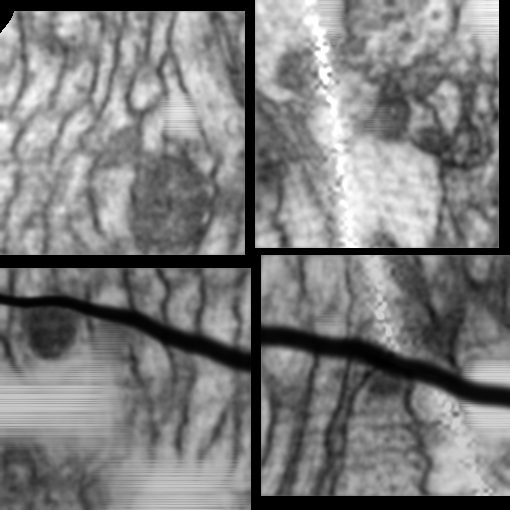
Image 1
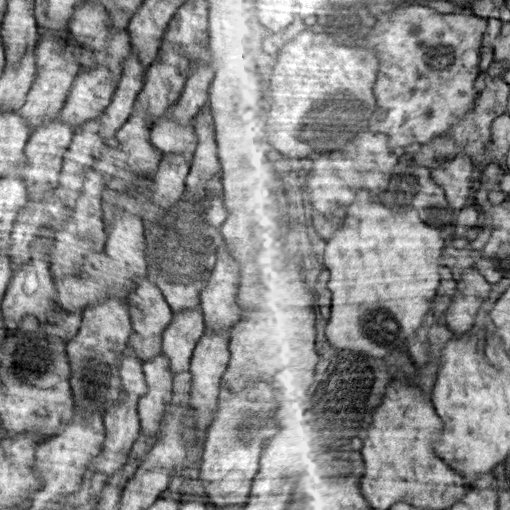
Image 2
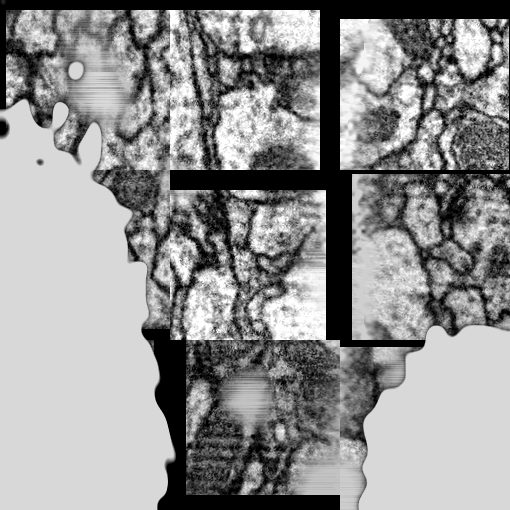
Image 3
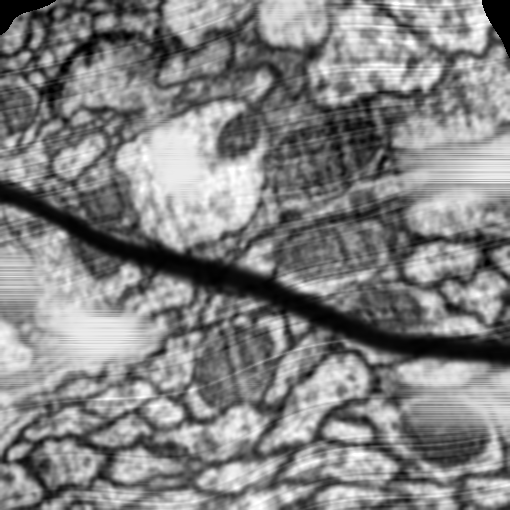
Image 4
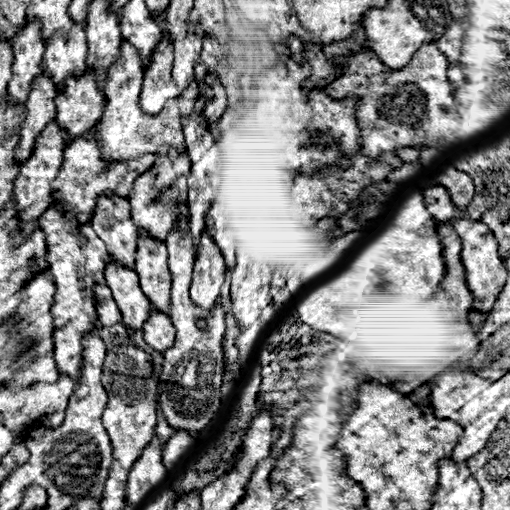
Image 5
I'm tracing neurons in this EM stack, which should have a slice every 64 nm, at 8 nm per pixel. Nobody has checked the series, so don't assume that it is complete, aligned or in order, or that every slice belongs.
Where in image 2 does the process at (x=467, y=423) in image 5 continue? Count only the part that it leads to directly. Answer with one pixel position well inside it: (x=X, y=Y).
(x=486, y=411)

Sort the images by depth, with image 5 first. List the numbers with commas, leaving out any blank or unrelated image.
5, 3, 4, 1, 2

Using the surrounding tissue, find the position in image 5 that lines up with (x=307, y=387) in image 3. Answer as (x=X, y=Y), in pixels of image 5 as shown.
(x=293, y=362)

